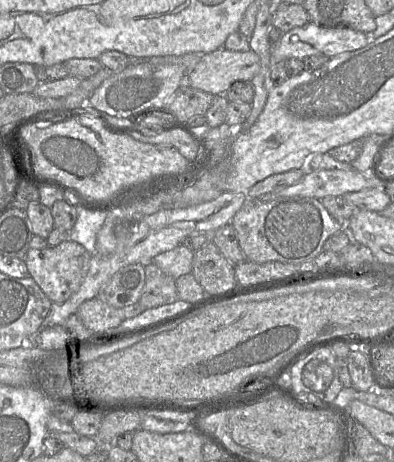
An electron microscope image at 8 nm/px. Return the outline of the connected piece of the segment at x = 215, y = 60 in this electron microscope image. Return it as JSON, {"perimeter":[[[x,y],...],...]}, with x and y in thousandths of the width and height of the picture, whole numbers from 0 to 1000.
{"perimeter":[[[566,102],[510,119],[490,154],[470,165],[467,182],[556,208],[569,206],[594,177],[637,177],[657,152],[660,128],[645,110],[584,110]]]}

